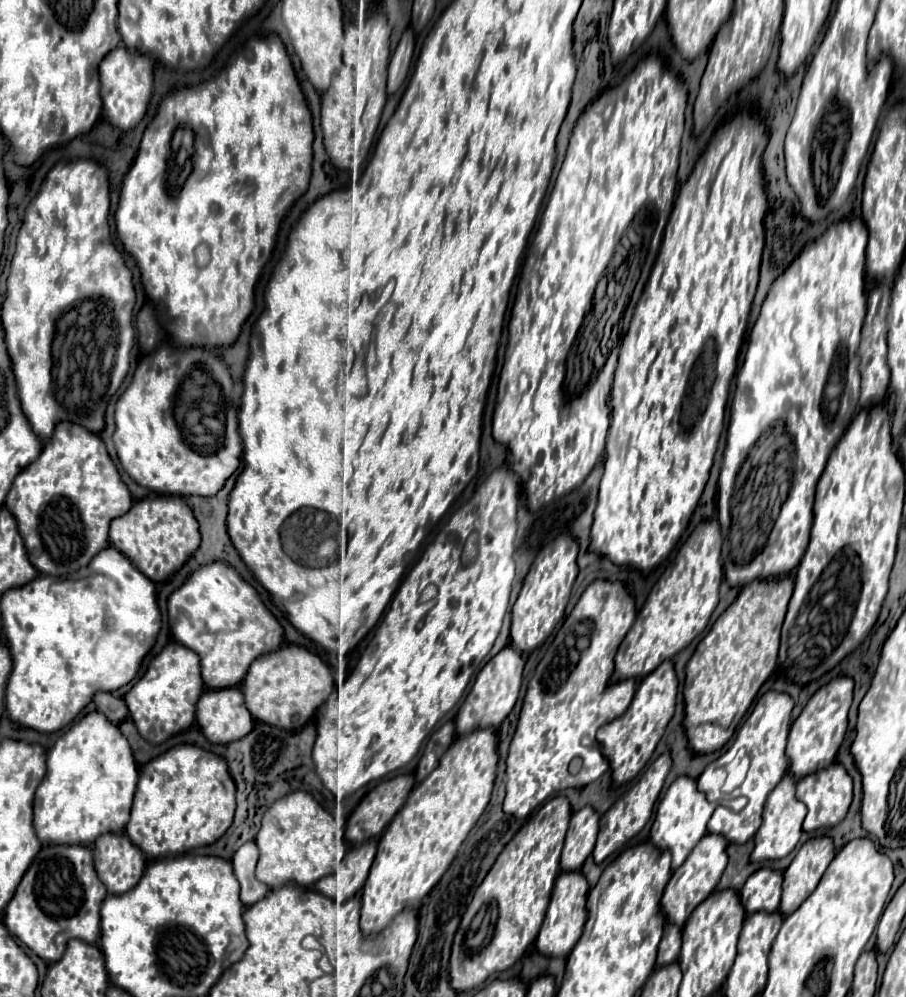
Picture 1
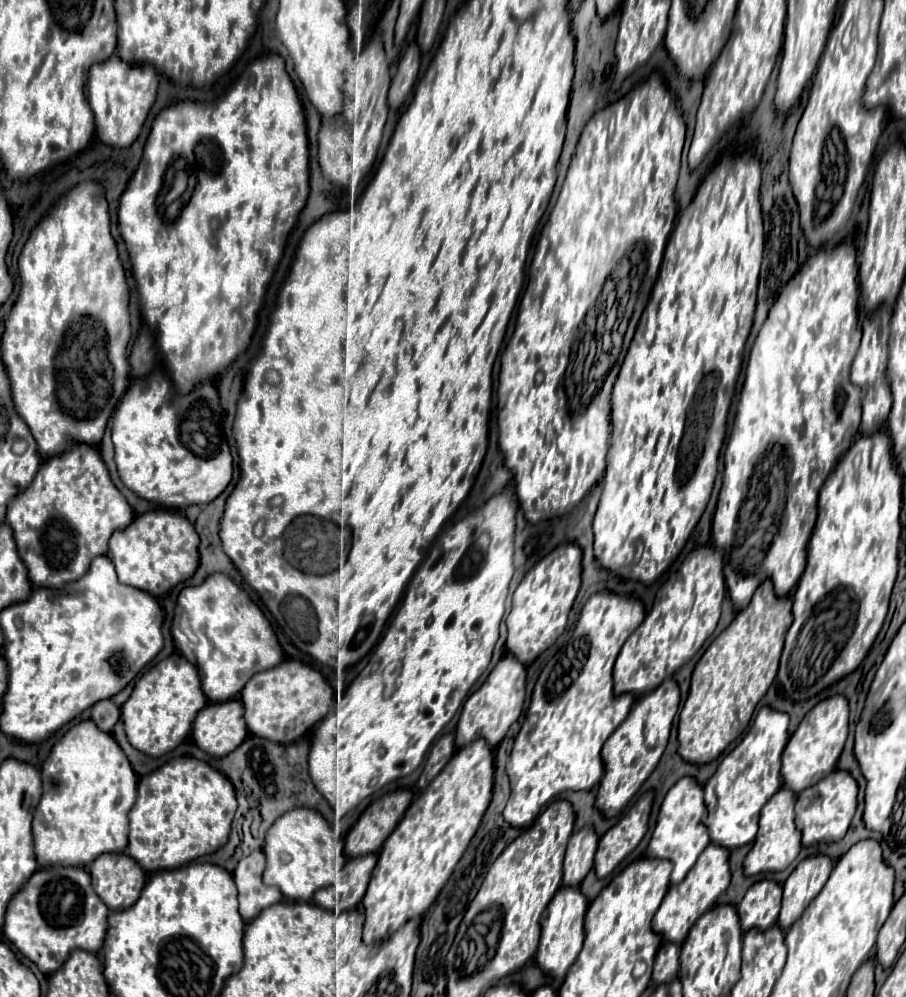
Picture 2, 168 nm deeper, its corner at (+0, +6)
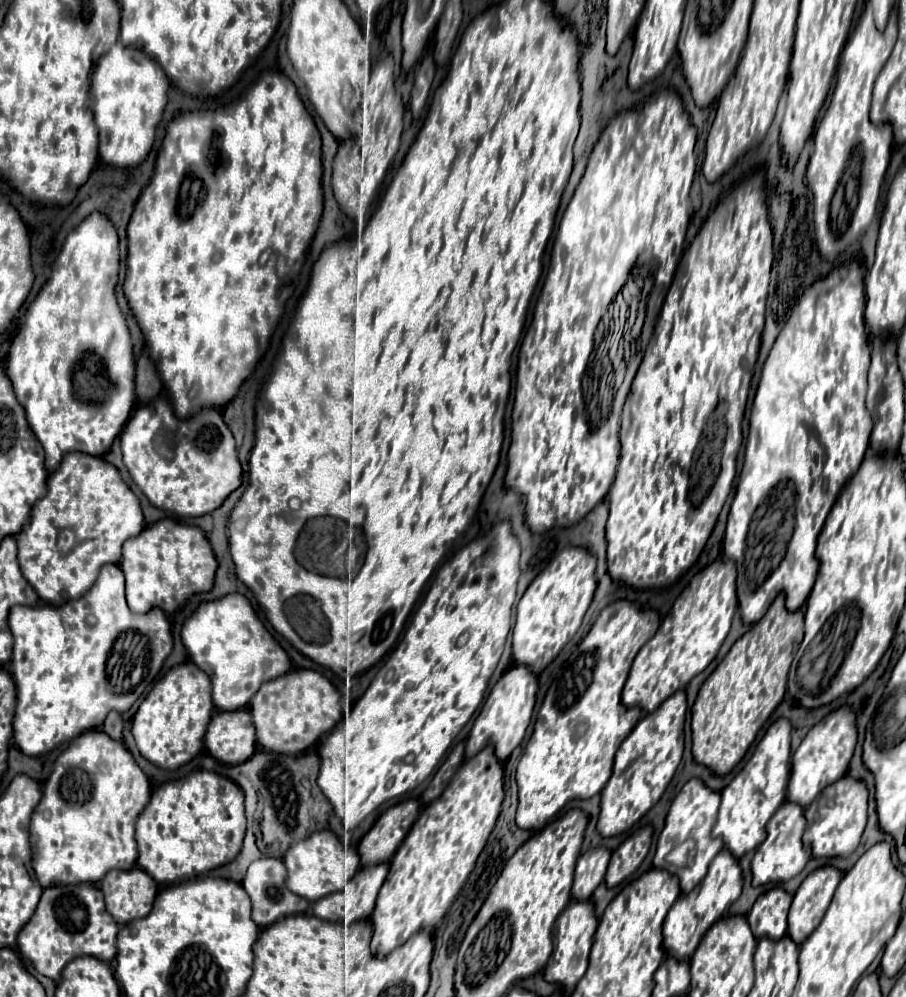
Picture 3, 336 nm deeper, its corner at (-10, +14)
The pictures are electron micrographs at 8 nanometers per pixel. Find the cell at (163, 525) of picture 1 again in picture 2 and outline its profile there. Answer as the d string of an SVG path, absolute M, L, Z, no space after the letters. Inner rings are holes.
M149 511L135 517L135 521L115 533L109 541L109 559L115 565L121 583L141 589L153 597L165 595L181 581L195 575L199 567L199 535L187 517L171 511Z

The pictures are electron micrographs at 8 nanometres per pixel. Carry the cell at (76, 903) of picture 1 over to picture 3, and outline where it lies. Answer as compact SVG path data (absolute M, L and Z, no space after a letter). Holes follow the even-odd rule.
M53 885L53 889L43 889L41 901L39 901L33 917L25 923L25 927L21 929L21 933L17 937L17 947L25 959L33 961L35 969L41 975L47 975L53 981L59 981L61 971L75 957L93 955L103 961L111 961L117 953L117 947L115 947L117 931L119 931L119 925L117 925L117 921L113 921L113 915L105 909L103 893L99 887L95 887L95 885Z

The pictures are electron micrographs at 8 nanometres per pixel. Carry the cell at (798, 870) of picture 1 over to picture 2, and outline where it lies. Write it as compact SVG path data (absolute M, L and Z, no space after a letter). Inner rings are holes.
M825 855L807 857L797 865L783 885L783 905L777 921L783 931L789 931L789 927L803 915L807 905L821 893L831 871L833 861Z

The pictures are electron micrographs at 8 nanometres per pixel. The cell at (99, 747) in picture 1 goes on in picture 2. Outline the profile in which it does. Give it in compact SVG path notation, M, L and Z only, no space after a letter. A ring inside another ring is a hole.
M81 721L71 727L53 747L41 767L43 795L33 817L33 839L37 865L45 867L87 867L103 853L123 853L127 849L127 815L137 799L137 775L123 749L109 733L99 733L95 723Z

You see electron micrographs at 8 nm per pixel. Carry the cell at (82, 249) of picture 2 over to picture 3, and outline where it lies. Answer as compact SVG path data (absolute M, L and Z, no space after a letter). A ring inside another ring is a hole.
M93 211L91 215L87 215L65 239L59 255L55 257L53 265L51 265L51 277L47 279L47 283L41 287L41 291L37 293L35 301L29 305L29 309L25 311L25 317L23 317L23 327L19 329L19 333L13 337L13 343L11 343L11 349L9 349L9 355L7 355L7 375L13 383L13 389L15 389L15 395L19 399L19 403L25 407L25 415L27 415L27 421L29 421L29 427L33 429L33 433L37 435L39 443L43 445L45 449L45 467L47 471L55 471L63 459L65 453L71 453L71 451L81 451L81 453L89 453L89 455L105 455L109 449L111 449L111 443L115 441L115 437L119 435L121 427L127 423L133 407L135 407L135 355L133 355L133 339L131 339L131 331L127 327L127 321L125 321L125 315L117 303L117 295L115 295L115 289L117 289L117 281L119 281L119 237L117 237L117 231L113 227L113 223L109 221L107 215L99 213L99 211Z

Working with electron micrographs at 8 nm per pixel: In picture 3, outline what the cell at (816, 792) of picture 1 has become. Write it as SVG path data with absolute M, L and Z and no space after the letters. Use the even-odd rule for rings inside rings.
M845 775L823 789L819 799L805 811L807 829L803 839L811 845L813 857L847 857L857 849L867 823L867 797L865 783L851 775ZM829 799L833 799L833 803L829 803Z

